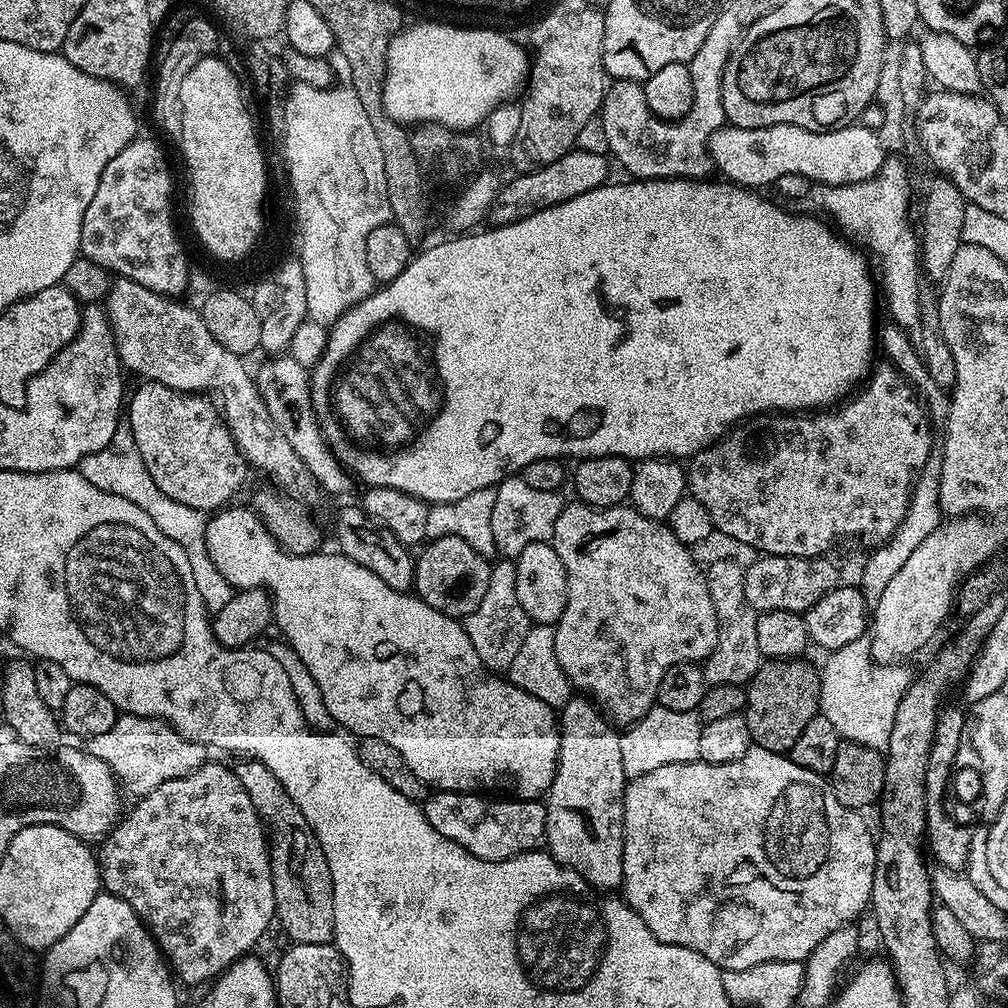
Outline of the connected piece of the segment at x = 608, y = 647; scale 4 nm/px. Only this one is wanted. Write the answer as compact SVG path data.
M579 502L565 503L564 508L554 523L553 534L550 539L552 549L562 558L562 566L566 566L566 578L568 579L568 597L566 598L566 610L562 618L554 625L554 654L558 654L558 662L564 671L565 681L576 687L577 693L583 694L591 700L613 725L634 726L656 704L658 694L658 682L662 682L662 674L670 670L670 666L679 664L695 664L708 659L714 646L718 646L718 618L714 614L714 602L710 602L710 590L708 589L708 577L703 567L696 565L696 560L691 556L689 545L683 544L673 533L667 523L651 520L636 511L631 506L617 506L614 508L595 508L589 504Z

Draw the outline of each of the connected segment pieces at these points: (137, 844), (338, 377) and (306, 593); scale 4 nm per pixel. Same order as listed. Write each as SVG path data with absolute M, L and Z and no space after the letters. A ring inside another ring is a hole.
M215 762L206 763L182 778L162 782L162 786L150 790L135 803L136 809L103 837L104 849L98 852L103 887L134 906L181 981L207 985L241 956L249 955L276 920L274 878L268 853L270 837L264 819L254 802L250 802L250 794L246 794L235 771Z
M705 178L705 179L703 179L703 180L638 180L638 179L633 179L633 180L632 180L632 181L631 181L631 182L628 182L628 183L632 183L632 184L615 184L615 182L609 182L609 183L606 183L606 184L603 184L603 186L601 186L601 187L600 187L600 188L595 188L595 189L594 189L594 190L586 190L586 194L578 194L578 195L577 195L577 196L575 196L575 197L574 197L574 198L570 198L570 199L569 199L569 200L567 200L567 201L566 201L566 202L562 202L562 203L561 203L561 204L555 204L555 205L554 205L554 206L550 206L550 207L549 207L549 208L547 208L547 209L546 209L546 210L538 210L538 211L537 211L537 212L535 212L535 213L534 213L534 214L530 214L530 215L529 215L529 216L527 216L527 217L526 217L526 218L522 218L522 219L521 219L521 220L519 220L519 221L518 221L518 222L514 222L514 223L513 223L513 224L501 224L501 225L499 225L499 226L488 226L488 227L485 227L485 228L484 228L484 229L483 229L483 230L477 230L477 231L475 231L475 232L473 232L473 233L471 233L471 234L460 234L460 235L457 235L457 236L456 236L456 237L455 237L455 238L448 238L448 239L452 239L452 240L444 240L444 241L442 241L442 242L441 242L441 244L436 244L436 245L434 245L434 246L433 246L433 248L428 248L428 247L425 247L425 248L424 248L424 249L423 249L423 251L421 251L421 252L420 252L420 253L422 253L422 252L424 252L424 251L425 251L425 252L424 252L424 253L422 253L422 254L421 254L421 256L420 256L420 253L419 253L419 254L418 254L418 255L415 255L415 256L414 256L414 257L413 257L413 259L412 259L412 261L410 261L410 262L409 262L409 264L408 264L408 265L407 265L407 266L406 266L406 270L402 270L402 274L398 274L398 278L394 278L394 279L393 279L393 280L391 280L391 282L389 282L389 284L385 284L385 285L383 285L383 286L380 286L380 287L377 287L377 289L376 289L376 291L375 291L375 292L373 292L373 293L372 293L372 295L370 295L370 296L368 296L368 297L367 297L367 298L366 298L366 299L365 299L365 300L363 300L363 301L362 301L362 303L361 303L361 304L356 304L356 305L354 305L354 306L353 306L353 307L352 307L352 309L350 309L350 310L349 310L349 312L347 312L347 313L346 313L346 314L342 314L342 315L341 315L341 316L340 316L340 317L338 317L338 318L337 318L337 319L336 319L336 323L335 323L335 324L333 324L333 325L331 325L331 328L330 328L330 331L329 331L329 333L328 333L328 345L326 345L326 347L325 347L325 348L324 348L324 352L323 352L323 354L321 354L321 355L320 355L320 361L318 361L318 363L317 363L317 364L316 364L316 365L315 365L315 366L314 366L314 367L313 367L313 368L312 368L312 369L311 369L311 372L310 372L310 375L311 375L311 377L312 377L312 406L313 406L313 408L315 408L315 409L316 409L316 416L317 416L317 417L318 417L318 419L319 419L319 420L320 420L320 429L321 429L321 430L323 430L323 432L324 432L324 438L325 438L325 440L327 440L327 442L328 442L328 445L330 445L330 446L331 446L331 448L332 448L332 453L334 453L334 455L335 455L335 456L336 456L336 457L337 457L337 458L339 458L339 460L340 460L340 462L341 462L341 464L343 464L343 465L344 465L344 467L345 467L345 468L347 468L347 469L348 469L348 471L349 471L349 472L351 472L351 473L352 473L352 475L353 475L353 477L355 477L355 479L356 479L356 480L357 480L357 481L359 481L359 483L360 483L360 480L361 480L361 482L362 482L362 483L364 483L364 486L367 486L367 487L368 487L368 488L369 488L369 489L371 489L371 488L393 488L393 489L394 489L394 490L396 490L396 491L398 491L398 492L404 492L404 493L405 493L405 494L406 494L406 495L412 495L412 496L413 496L413 497L414 497L414 498L416 498L416 499L420 499L420 500L424 500L424 501L425 501L425 503L426 503L426 504L427 504L427 505L429 505L429 506L433 506L433 505L436 505L436 504L446 504L446 503L454 503L454 502L458 502L458 500L459 500L459 499L462 499L462 498L465 498L465 496L467 496L467 495L468 495L468 494L474 494L474 492L475 492L475 491L478 491L478 490L482 490L482 489L483 489L483 488L496 488L496 486L497 486L497 485L499 485L499 484L501 484L501 482L503 482L503 480L504 480L504 479L506 479L506 478L508 478L508 477L511 477L511 476L512 476L512 475L513 475L513 474L516 474L516 473L519 473L519 471L520 471L520 469L521 469L521 468L525 468L525 467L526 467L526 466L530 466L530 462L534 462L534 461L535 461L535 460L537 460L537 459L538 459L538 458L550 458L550 459L551 459L551 460L558 460L558 459L561 459L561 458L569 458L569 457L568 457L568 456L576 456L576 457L575 457L575 458L587 458L587 457L589 457L589 456L621 456L621 457L622 457L622 458L626 458L626 459L627 459L627 460L630 460L630 461L633 461L633 462L635 462L635 461L638 461L638 460L658 460L658 459L661 459L661 458L667 458L667 459L670 459L670 460L675 460L675 461L677 461L677 462L680 462L680 461L683 461L683 460L684 460L684 459L685 459L685 458L691 458L691 457L694 457L694 456L697 456L697 455L698 455L698 454L699 454L699 452L700 452L700 451L702 451L702 450L703 450L703 449L704 449L704 448L708 448L708 447L709 447L709 446L711 446L711 444L715 444L715 443L716 443L716 441L717 441L717 440L719 440L719 439L720 439L720 437L721 437L721 436L723 436L723 435L725 435L725 433L727 433L727 432L728 432L728 431L729 431L729 430L731 430L731 429L733 429L733 428L735 428L735 427L737 427L737 425L739 425L739 424L740 424L740 423L741 423L741 422L744 422L744 421L747 421L747 420L748 420L748 419L749 419L749 418L759 418L759 417L761 417L761 416L763 416L763 415L765 415L765 414L808 414L808 413L811 413L811 412L812 412L812 411L813 411L813 410L828 410L828 409L831 409L831 408L832 408L832 407L833 407L833 406L836 406L836 405L839 405L839 404L840 404L840 403L841 403L841 401L843 401L843 400L844 400L844 399L845 399L845 397L847 397L847 396L848 396L848 395L849 395L849 393L851 393L851 392L852 392L852 391L853 391L853 389L855 389L855 388L856 388L856 387L857 387L857 386L860 386L860 385L863 385L863 384L864 384L864 383L865 383L865 381L867 381L867 379L868 379L868 377L869 377L869 375L870 375L870 373L871 373L871 371L872 371L872 369L873 369L873 367L874 367L874 359L873 359L873 360L872 360L872 351L874 351L874 350L875 350L875 349L876 349L876 351L877 351L877 348L878 348L878 323L877 323L877 324L876 324L876 290L877 290L877 294L878 294L878 288L877 288L877 285L876 285L876 288L875 288L875 286L874 286L874 285L872 285L872 276L873 276L873 280L874 280L874 272L873 272L873 269L872 269L872 268L871 268L871 267L870 267L870 260L869 260L869 257L868 257L868 256L867 256L867 255L865 255L865 253L864 253L864 252L863 252L863 251L861 251L861 249L860 249L860 248L859 248L859 247L857 247L857 245L856 245L856 244L855 244L855 243L853 243L853 244L854 244L854 245L852 245L852 244L847 244L847 242L846 242L846 241L844 241L844 240L843 240L843 238L844 238L844 239L845 239L845 237L844 237L844 236L843 236L843 235L841 235L841 233L840 233L840 232L839 232L839 231L837 231L837 229L836 229L836 228L835 228L835 227L833 227L833 225L832 225L832 224L831 224L831 223L829 223L829 224L830 224L830 225L828 225L828 224L823 224L823 222L822 222L822 221L820 221L820 220L815 220L815 218L814 218L814 217L812 217L812 216L795 216L795 214L794 214L794 213L792 213L792 212L787 212L787 210L786 210L786 209L784 209L784 208L779 208L779 206L778 206L778 205L776 205L776 204L775 204L775 202L776 202L776 203L777 203L777 201L776 201L776 200L775 200L775 199L772 199L772 200L773 200L773 201L772 201L772 200L767 200L767 198L766 198L766 197L764 197L764 196L760 196L760 195L764 195L764 194L761 194L761 193L760 193L760 192L759 192L759 191L756 191L756 190L753 190L753 189L750 189L750 188L745 188L745 187L743 187L743 186L741 186L741 185L739 185L739 184L737 184L737 183L735 183L735 182L723 182L723 183L724 183L724 184L719 184L719 182L718 182L718 181L716 181L716 178Z
M225 506L219 509L209 519L206 526L206 550L210 554L214 566L218 566L222 578L226 578L226 582L232 585L233 589L263 588L272 597L272 614L275 627L277 629L280 627L281 634L279 635L305 663L306 669L318 684L318 689L321 690L326 710L337 725L341 724L345 728L341 728L345 733L356 738L369 736L370 738L382 738L382 742L390 742L390 746L394 746L394 750L398 750L398 754L402 754L406 766L410 766L410 770L414 770L414 774L418 774L418 778L422 778L422 782L432 790L480 792L481 790L501 788L504 791L501 793L517 800L540 800L548 793L554 782L560 753L560 726L557 713L546 702L542 702L542 698L538 698L534 694L526 694L518 686L509 683L503 675L486 670L482 658L476 657L474 642L468 641L466 630L459 619L449 618L446 614L434 610L434 606L430 606L411 591L399 592L386 586L386 582L382 582L382 578L378 578L378 574L366 570L366 566L358 566L358 562L346 558L339 551L317 550L305 556L287 552L286 549L280 547L279 542L270 534L268 527L261 522L260 517L251 507L232 507Z

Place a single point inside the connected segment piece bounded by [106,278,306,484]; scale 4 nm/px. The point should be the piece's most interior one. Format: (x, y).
(159, 338)

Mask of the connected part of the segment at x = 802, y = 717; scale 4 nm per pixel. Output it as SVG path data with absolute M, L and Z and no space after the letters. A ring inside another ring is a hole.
M802 658L767 661L761 665L748 687L745 689L745 709L742 713L747 722L753 745L771 752L787 753L792 748L810 719L819 715L820 676L816 666Z

